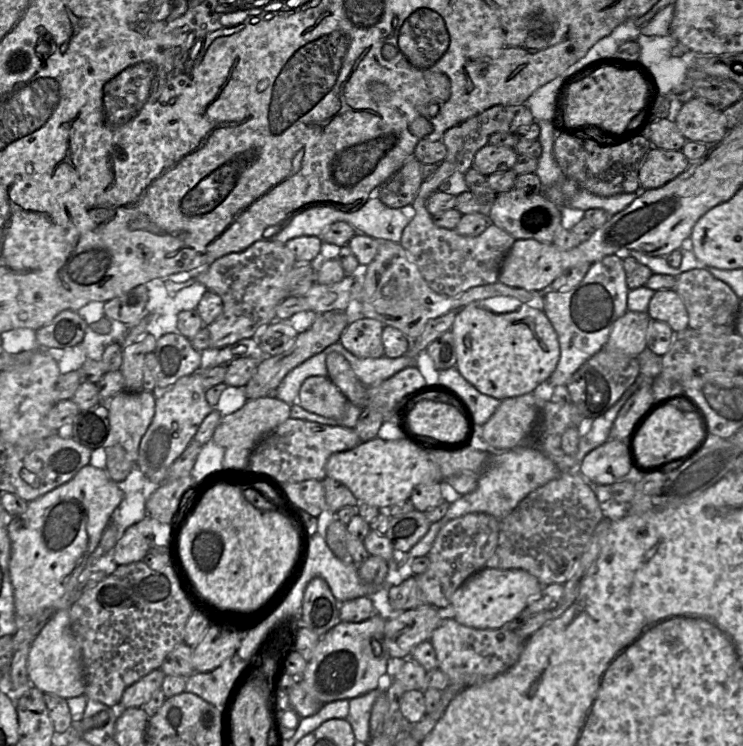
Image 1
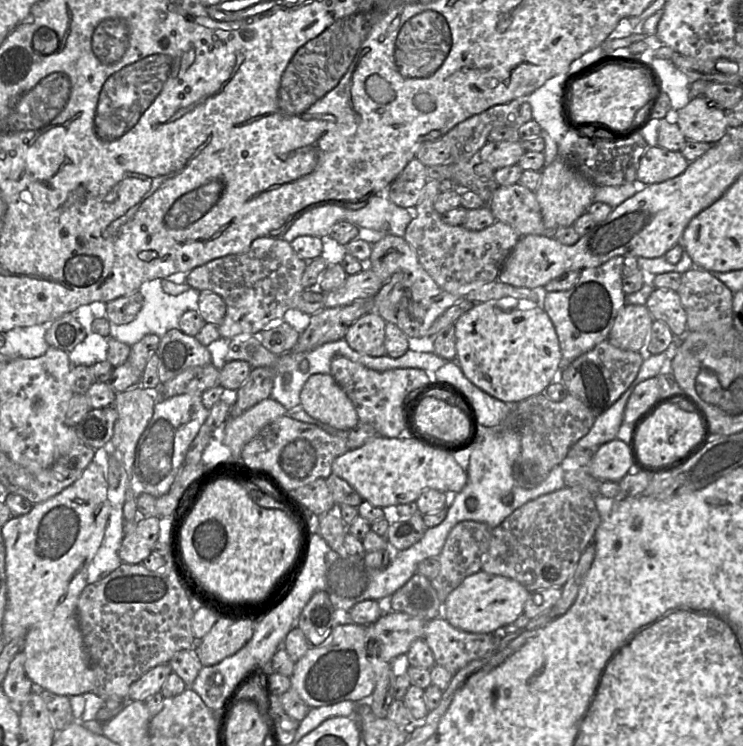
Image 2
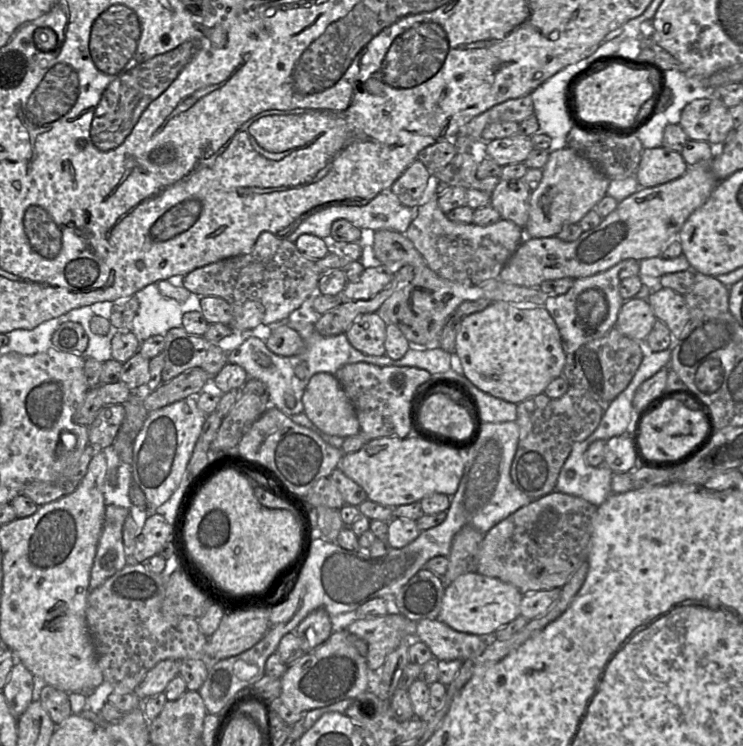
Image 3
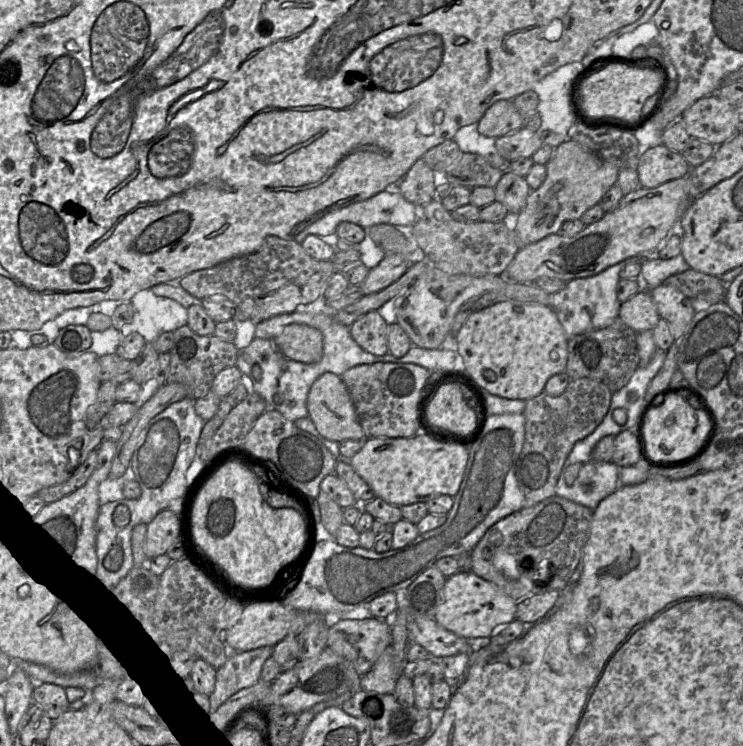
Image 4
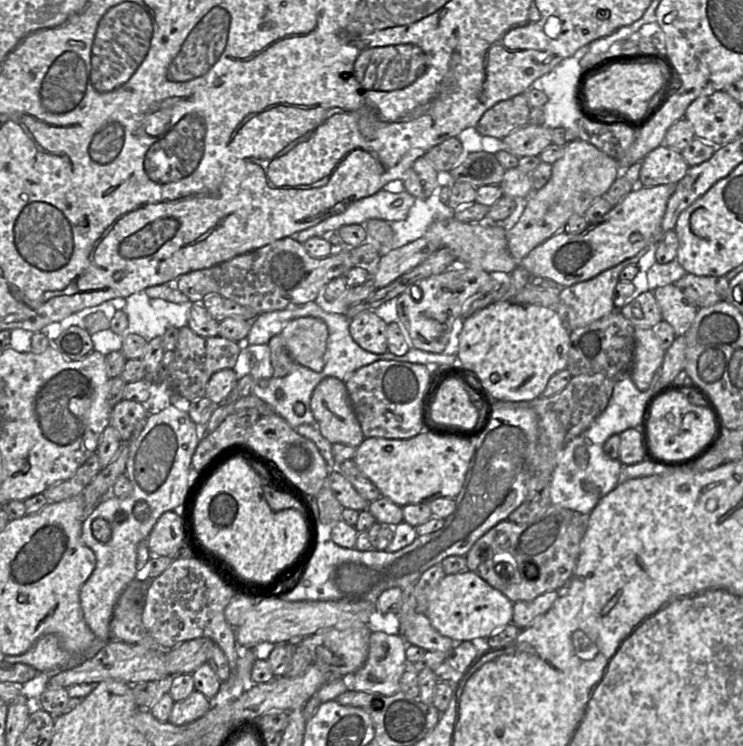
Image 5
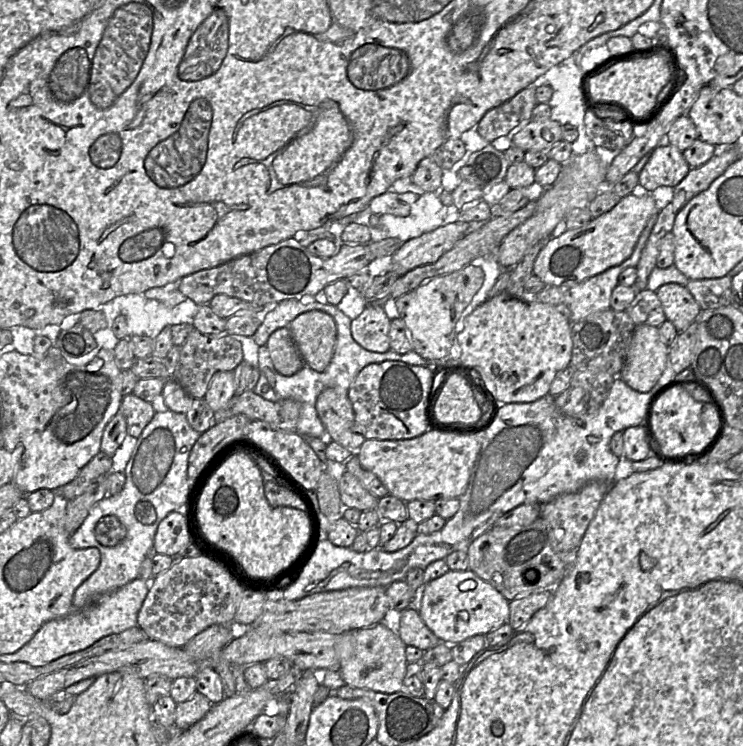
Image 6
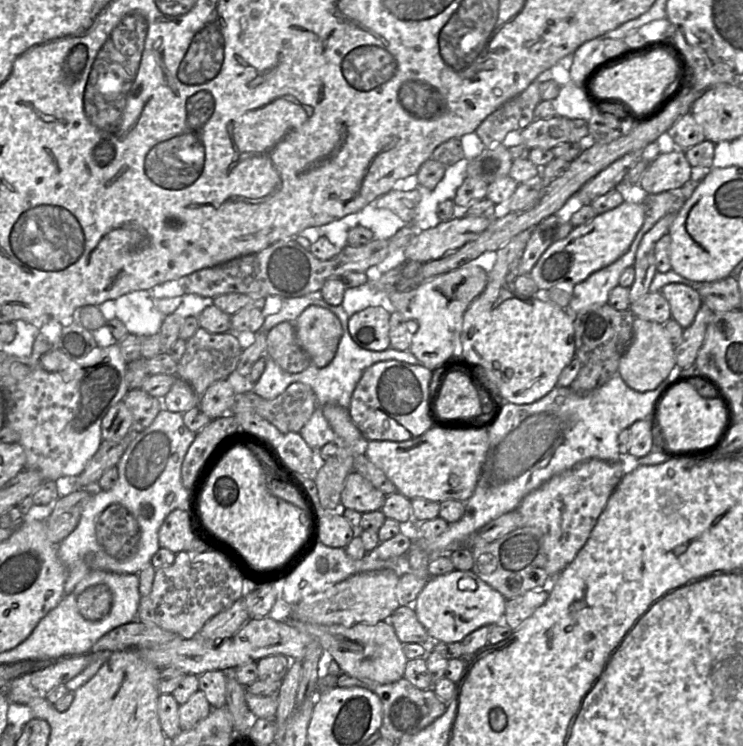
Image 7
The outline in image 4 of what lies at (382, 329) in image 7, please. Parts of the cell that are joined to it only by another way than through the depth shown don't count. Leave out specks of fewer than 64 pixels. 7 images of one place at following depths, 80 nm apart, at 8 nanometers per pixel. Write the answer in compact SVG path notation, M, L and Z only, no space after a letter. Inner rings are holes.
M370 311L349 327L354 341L373 355L388 353L388 324L378 311Z

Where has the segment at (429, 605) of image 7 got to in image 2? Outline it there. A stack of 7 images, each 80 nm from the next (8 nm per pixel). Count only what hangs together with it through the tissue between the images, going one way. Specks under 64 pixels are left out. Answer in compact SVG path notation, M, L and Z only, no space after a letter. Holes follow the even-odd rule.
M479 571L466 577L455 588L443 603L442 616L455 628L460 630L481 633L501 634L501 629L514 622L524 613L524 605L529 592L519 582L500 575L488 574Z

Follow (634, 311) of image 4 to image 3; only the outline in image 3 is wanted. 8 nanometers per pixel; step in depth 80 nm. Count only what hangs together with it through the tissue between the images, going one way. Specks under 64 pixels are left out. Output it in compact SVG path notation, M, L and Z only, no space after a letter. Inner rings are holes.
M634 297L624 301L615 327L623 335L644 343L656 319L648 300Z

